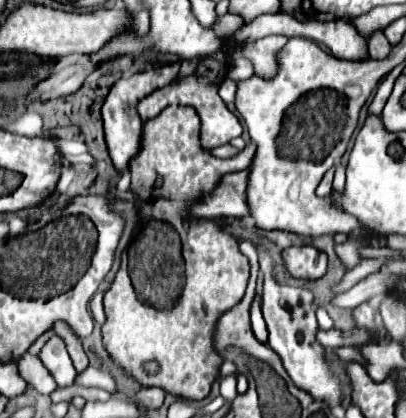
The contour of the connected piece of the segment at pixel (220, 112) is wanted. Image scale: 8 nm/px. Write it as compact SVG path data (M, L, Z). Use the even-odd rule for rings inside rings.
M225 48L221 52L217 52L217 54L213 54L213 56L203 56L197 72L193 76L177 80L177 82L165 86L161 90L155 90L153 94L149 94L147 98L143 98L139 102L139 116L141 116L141 120L155 118L169 104L185 104L185 106L193 106L197 110L197 114L201 116L201 146L203 148L211 150L211 148L223 146L229 140L241 136L241 124L239 124L237 116L227 110L227 106L223 104L223 100L217 94L219 82L227 74L227 68L229 68L229 56L227 56Z

